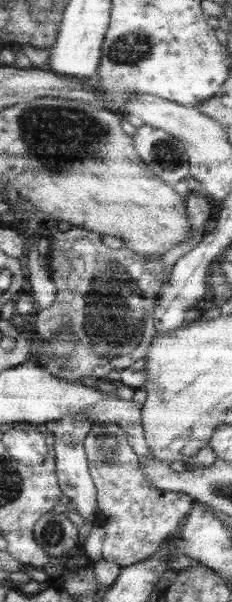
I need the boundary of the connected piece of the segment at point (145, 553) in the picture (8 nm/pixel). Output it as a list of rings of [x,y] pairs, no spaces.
[[[115,423],[94,424],[83,439],[89,472],[97,491],[95,523],[104,529],[101,557],[120,567],[142,562],[156,552],[179,527],[181,520],[193,510],[194,500],[184,493],[164,492],[152,487],[139,466],[139,457],[128,443],[127,435]]]

